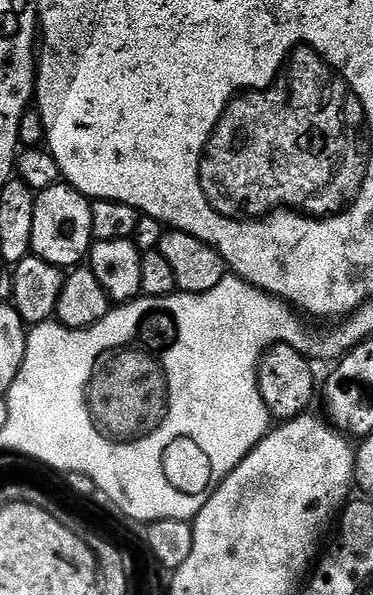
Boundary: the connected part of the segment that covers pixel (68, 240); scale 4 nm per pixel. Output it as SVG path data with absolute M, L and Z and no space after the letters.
M64 181L36 192L35 221L31 221L32 254L56 267L72 269L86 262L94 242L90 200Z

